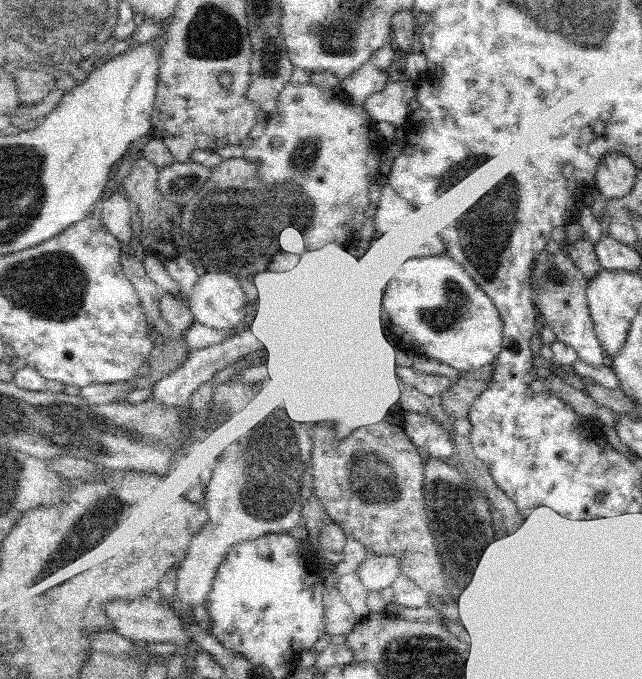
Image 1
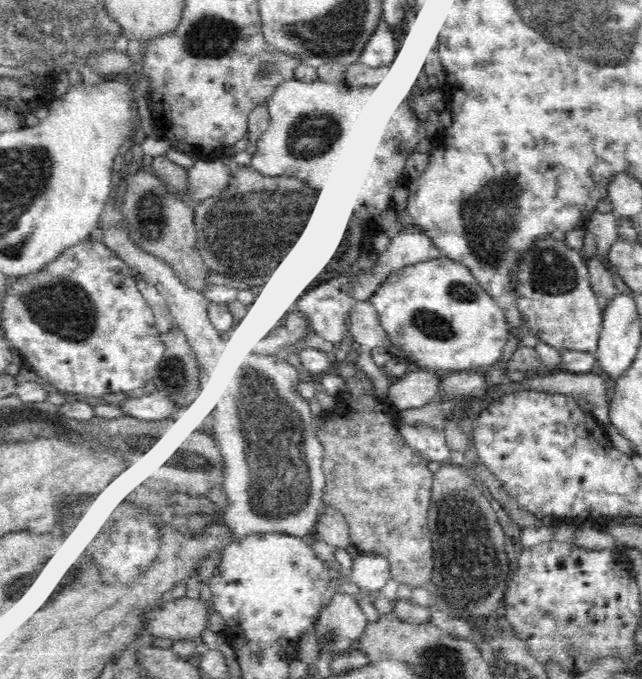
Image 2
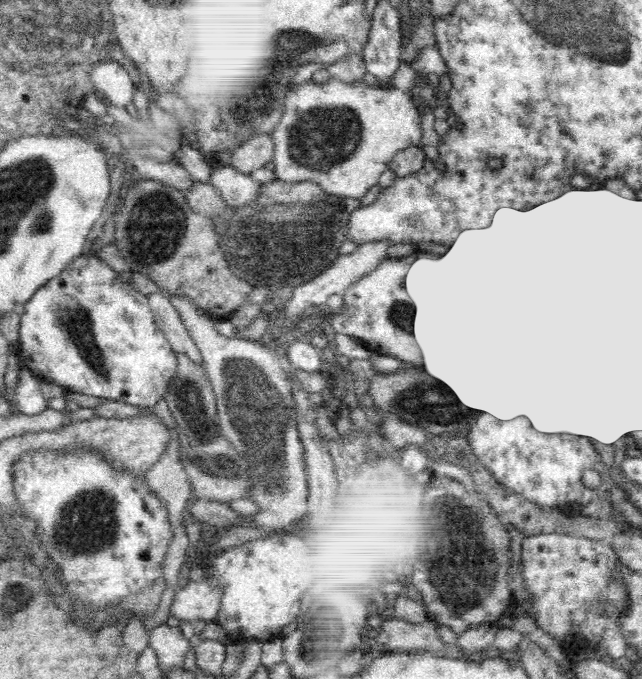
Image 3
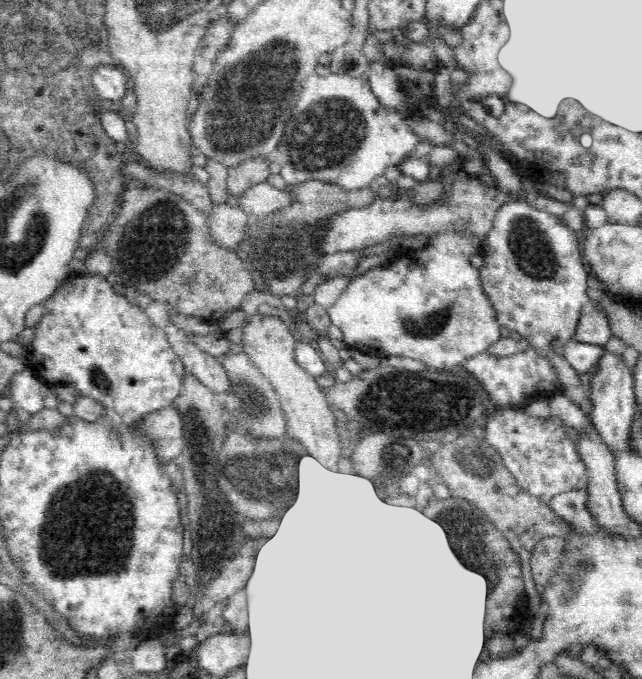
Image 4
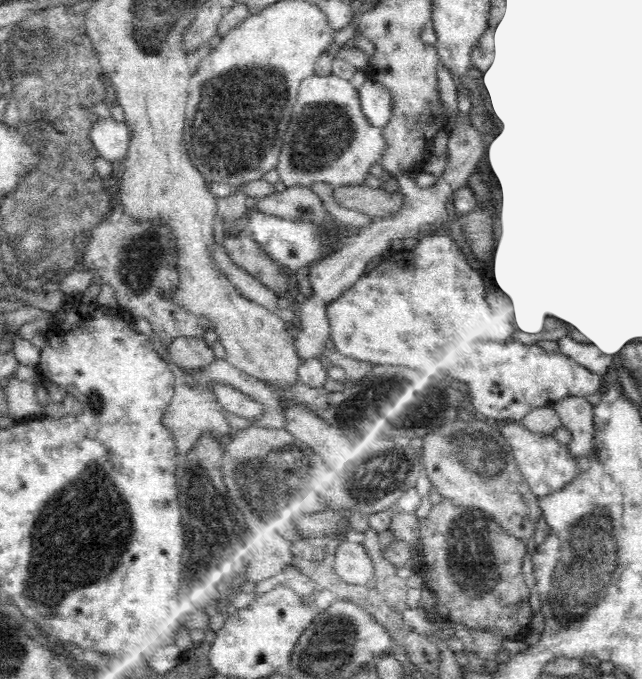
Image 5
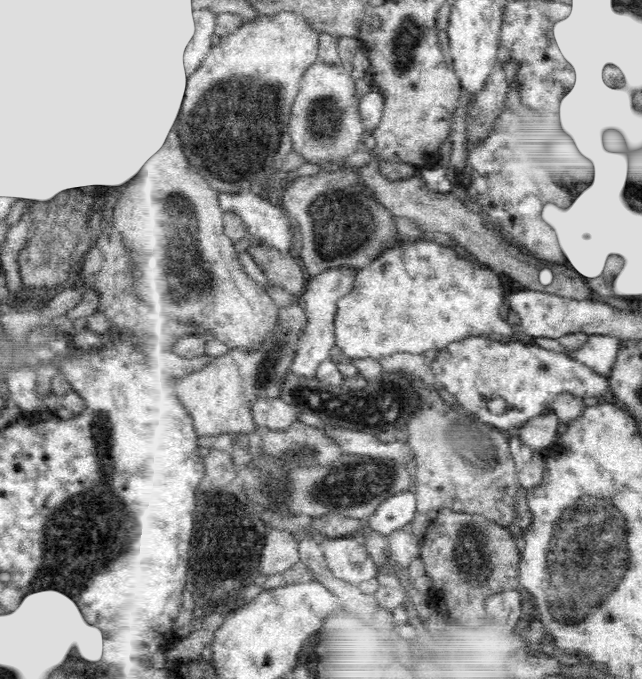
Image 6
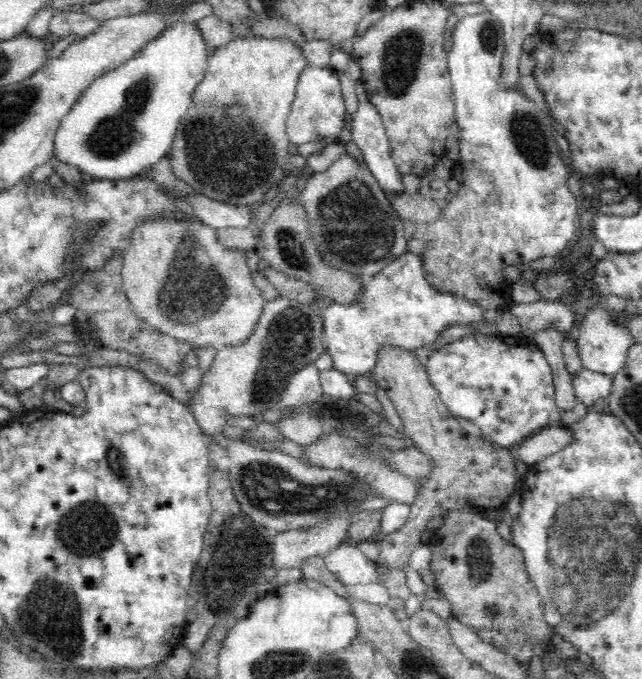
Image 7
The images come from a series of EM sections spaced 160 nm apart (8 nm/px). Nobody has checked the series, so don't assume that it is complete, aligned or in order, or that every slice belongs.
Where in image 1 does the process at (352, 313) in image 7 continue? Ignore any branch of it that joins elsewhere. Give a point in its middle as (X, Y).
(435, 312)

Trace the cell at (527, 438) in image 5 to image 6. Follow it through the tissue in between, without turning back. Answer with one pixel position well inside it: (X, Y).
(530, 465)

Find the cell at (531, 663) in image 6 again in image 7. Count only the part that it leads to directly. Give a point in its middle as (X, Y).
(486, 655)

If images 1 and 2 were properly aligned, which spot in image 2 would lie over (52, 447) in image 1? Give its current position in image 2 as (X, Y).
(54, 453)

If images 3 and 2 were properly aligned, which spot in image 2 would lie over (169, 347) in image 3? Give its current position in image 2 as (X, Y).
(164, 344)

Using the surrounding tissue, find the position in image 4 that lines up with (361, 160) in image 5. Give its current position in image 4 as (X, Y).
(366, 156)

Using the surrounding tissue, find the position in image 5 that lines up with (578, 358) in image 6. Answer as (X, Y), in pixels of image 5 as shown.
(583, 359)

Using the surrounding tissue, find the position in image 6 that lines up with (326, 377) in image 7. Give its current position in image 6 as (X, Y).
(326, 372)

